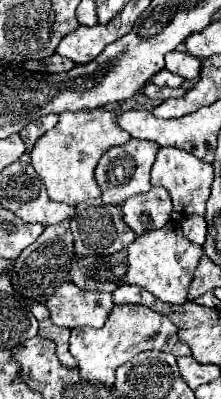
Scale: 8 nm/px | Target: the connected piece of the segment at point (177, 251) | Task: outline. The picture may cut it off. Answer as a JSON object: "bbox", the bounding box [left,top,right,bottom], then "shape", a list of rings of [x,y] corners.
{"bbox":[70,221,202,305],"shape":[[[170,221],[164,225],[164,229],[156,229],[152,233],[146,233],[144,237],[134,239],[134,243],[120,253],[102,259],[76,259],[76,263],[70,269],[70,279],[80,289],[108,293],[116,291],[122,285],[138,285],[150,291],[160,301],[182,305],[188,301],[192,273],[202,255],[202,245],[196,245],[190,239],[186,239],[180,223]]]}

